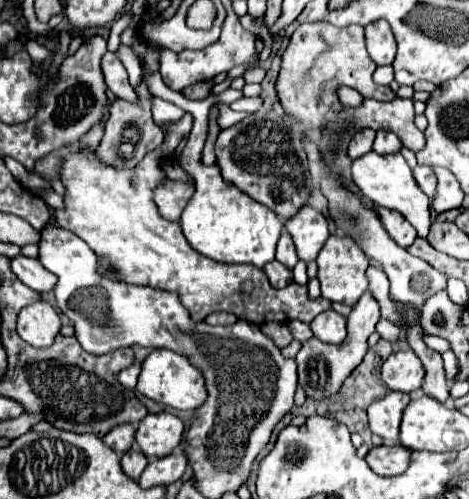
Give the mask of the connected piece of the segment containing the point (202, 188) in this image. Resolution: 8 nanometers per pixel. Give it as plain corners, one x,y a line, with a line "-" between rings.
157,73
149,75
147,81
149,81
147,83
149,89
157,97
173,101
175,105
179,105
181,109
187,109
193,115
193,129
191,129
189,139
178,159
178,164
195,177
195,185
197,185
193,197
189,199
189,205
183,209
183,215
181,215
183,235
189,241
189,245
195,251
199,251
201,255
205,255
213,261
219,261
219,263
251,263
255,267
263,267
265,263
273,261
275,245
277,245
277,239
279,239
279,233
283,227
279,217
269,207
253,201
249,195
239,191
235,185
225,183
221,179
217,165
205,167
200,162
203,145
205,145
205,135
207,135
211,103
221,101
230,105
243,96
242,91
229,88
218,96
212,93
205,101
189,101
181,93
171,91

